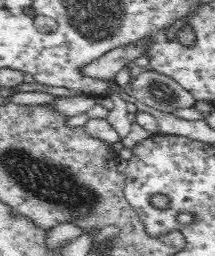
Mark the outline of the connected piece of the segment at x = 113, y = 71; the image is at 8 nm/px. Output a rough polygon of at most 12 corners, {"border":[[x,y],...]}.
{"border":[[141,46],[105,53],[80,69],[83,76],[117,84],[143,54]]}

